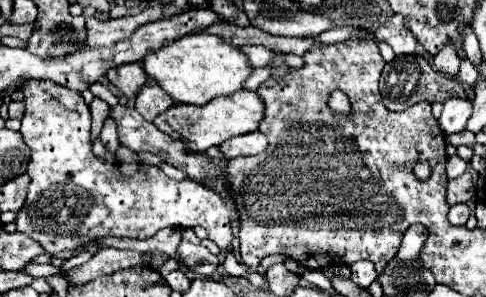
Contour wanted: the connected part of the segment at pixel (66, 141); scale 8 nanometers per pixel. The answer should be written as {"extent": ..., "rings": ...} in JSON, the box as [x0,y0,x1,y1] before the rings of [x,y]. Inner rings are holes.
{"extent":[16,82,232,254],"rings":[[[26,82],[22,86],[26,112],[22,118],[22,136],[32,156],[28,162],[28,176],[32,178],[28,198],[16,214],[18,232],[42,242],[42,248],[50,254],[74,250],[86,242],[94,242],[104,236],[128,236],[128,238],[152,238],[162,228],[196,228],[202,226],[208,238],[226,250],[232,242],[230,210],[224,200],[210,188],[194,180],[172,180],[156,166],[142,164],[108,164],[92,154],[90,146],[90,108],[80,92],[66,90],[56,82]]]}

